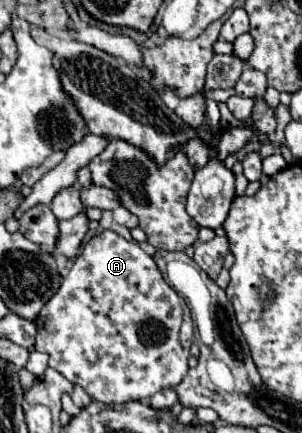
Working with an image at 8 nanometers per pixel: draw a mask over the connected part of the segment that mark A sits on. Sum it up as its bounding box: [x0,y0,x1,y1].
[36,231,194,405]

